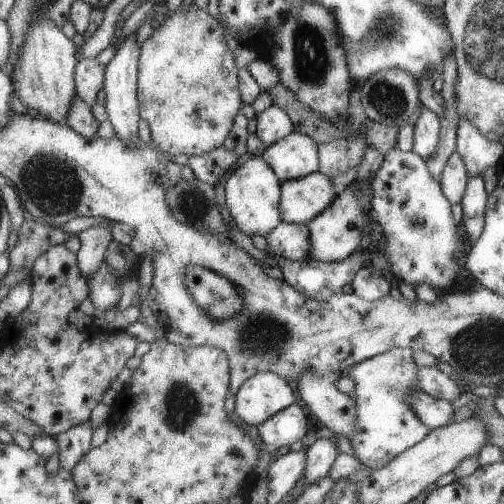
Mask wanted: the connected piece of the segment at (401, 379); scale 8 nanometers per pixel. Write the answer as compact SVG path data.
M393 348L369 358L346 372L355 383L350 396L358 406L357 427L351 440L353 454L363 466L372 471L383 469L432 432L410 403L410 397L414 393L423 392L420 388L419 372L420 367L413 358L413 352L403 348Z

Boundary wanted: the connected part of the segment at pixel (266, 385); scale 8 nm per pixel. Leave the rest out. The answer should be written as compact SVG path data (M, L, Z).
M276 373L254 375L236 395L235 413L247 425L259 427L297 400L289 382Z

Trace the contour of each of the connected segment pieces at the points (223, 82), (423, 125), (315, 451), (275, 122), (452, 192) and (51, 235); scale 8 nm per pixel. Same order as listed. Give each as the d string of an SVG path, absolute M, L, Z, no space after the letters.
M196 5L187 13L182 12L182 6L179 6L178 10L175 12L168 13L168 17L157 29L153 30L153 34L142 44L142 52L140 55L138 81L140 116L149 123L153 144L157 146L161 152L166 153L167 156L172 157L184 154L188 158L194 155L203 155L204 153L212 152L219 146L222 146L223 142L227 140L227 136L230 136L231 130L234 128L235 120L240 114L241 108L244 106L240 83L240 69L237 68L237 64L235 64L235 58L233 58L231 48L227 46L225 30L223 30L223 26L220 26L219 22L217 22L211 14L207 14L205 9L198 8Z
M422 108L416 122L414 152L427 160L437 154L441 141L441 120L435 112Z
M323 438L308 448L308 458L306 467L307 487L311 487L318 479L327 477L331 466L336 460L341 458L337 444L331 438Z
M272 105L261 115L257 115L257 121L256 135L266 147L284 140L295 131L289 114L276 105Z
M456 151L449 160L445 171L443 172L441 183L445 196L453 204L461 203L464 200L470 174L466 168L465 162Z
M26 216L18 230L17 244L10 251L10 268L31 272L35 262L45 252L56 245L63 245L73 236L59 227L51 227Z

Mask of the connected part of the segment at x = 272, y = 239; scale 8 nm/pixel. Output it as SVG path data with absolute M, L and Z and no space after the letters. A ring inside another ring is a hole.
M283 221L265 238L268 243L268 252L273 257L282 257L289 261L310 258L310 229L305 224Z

